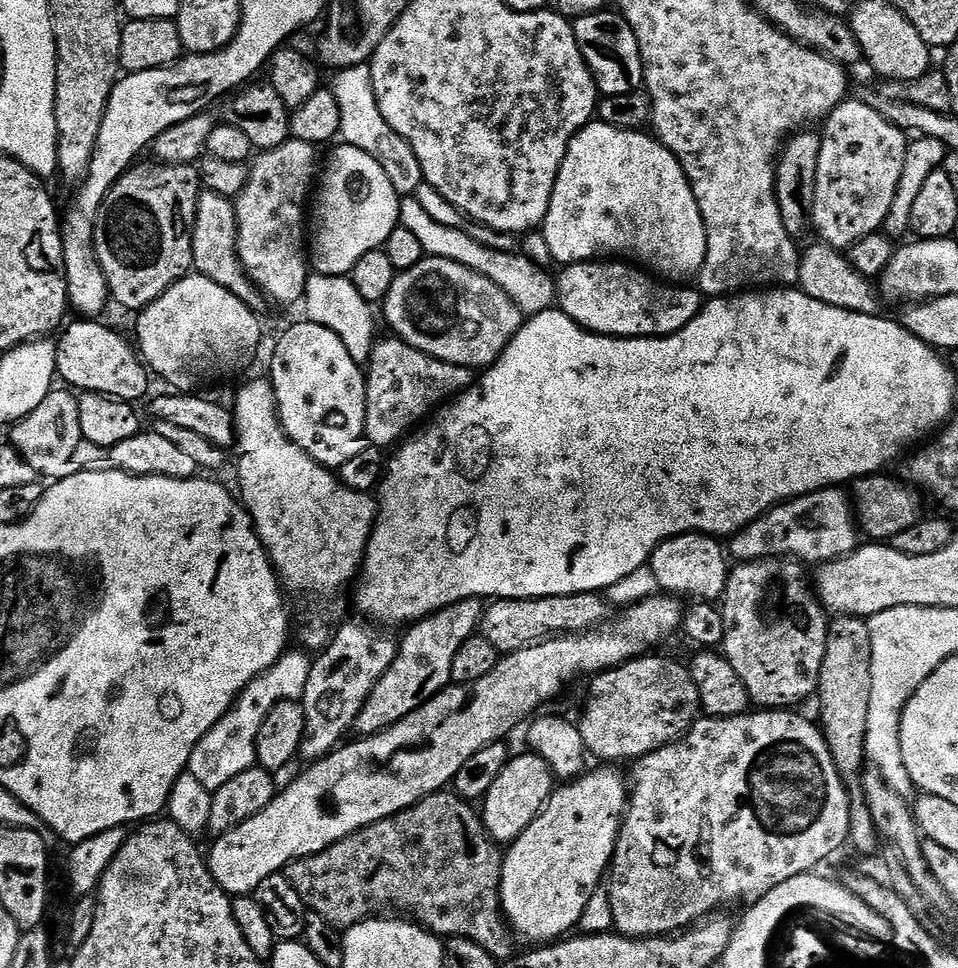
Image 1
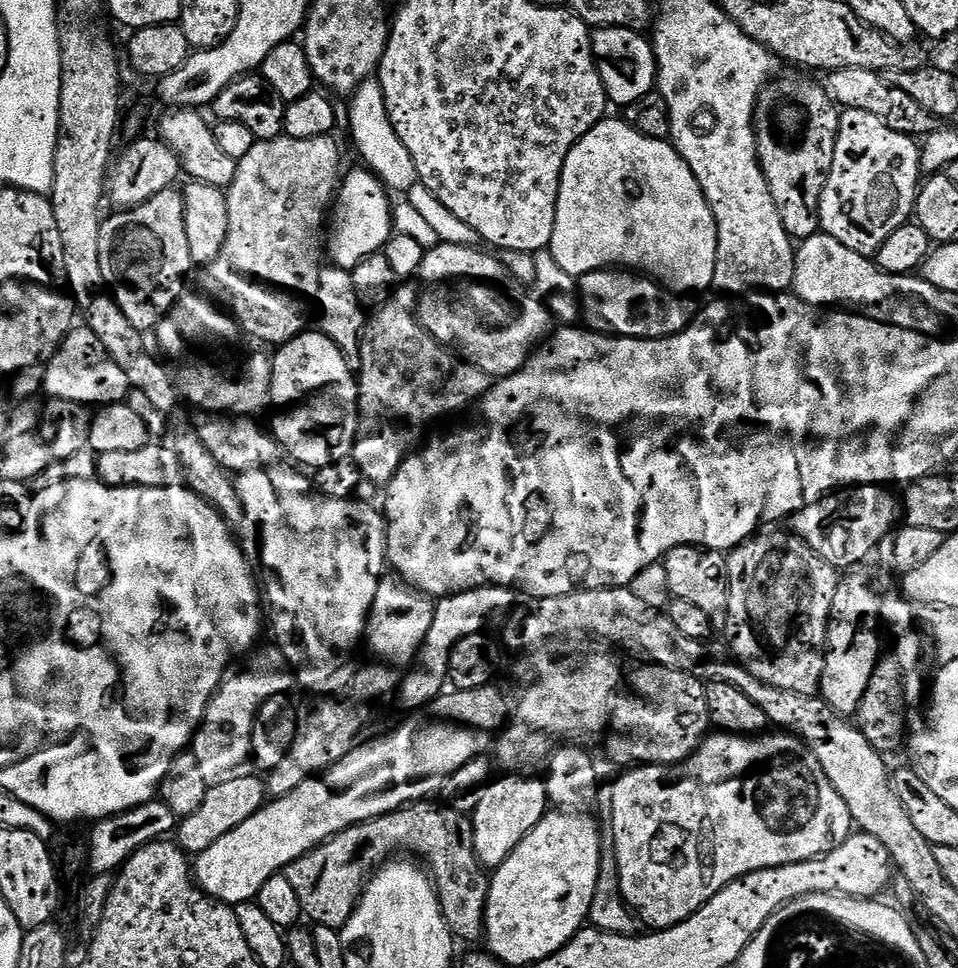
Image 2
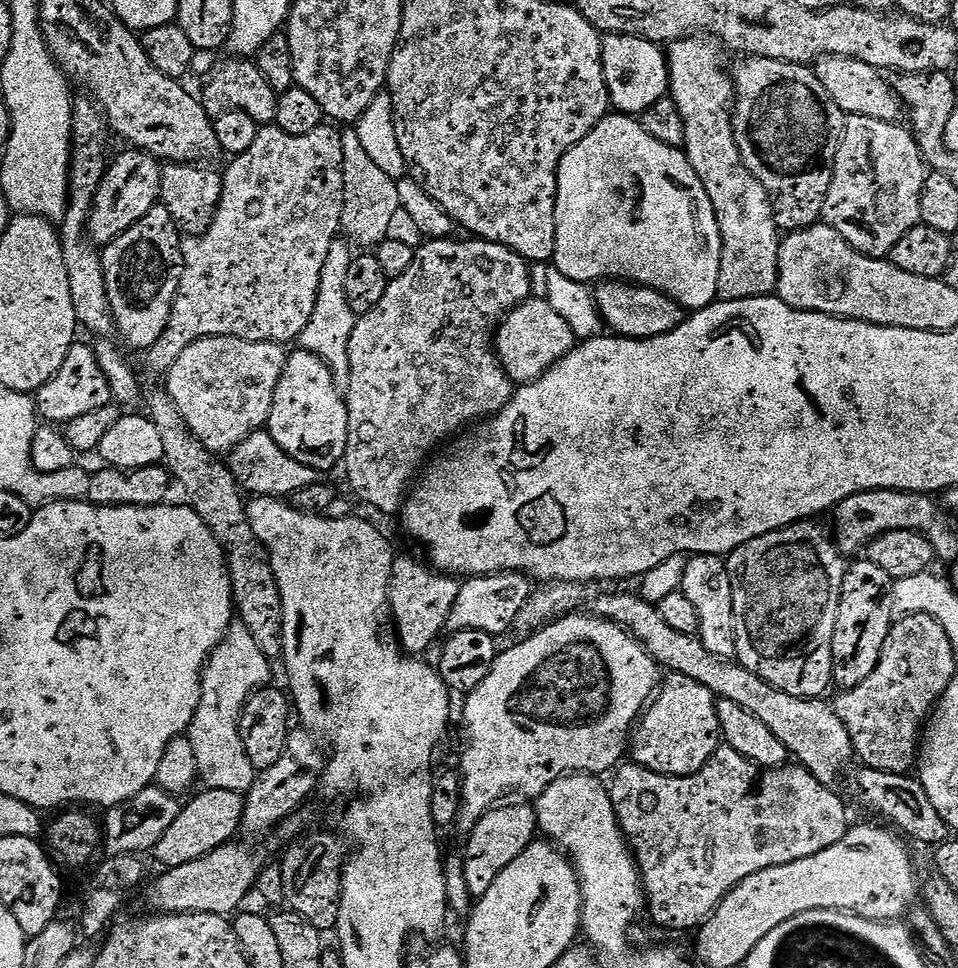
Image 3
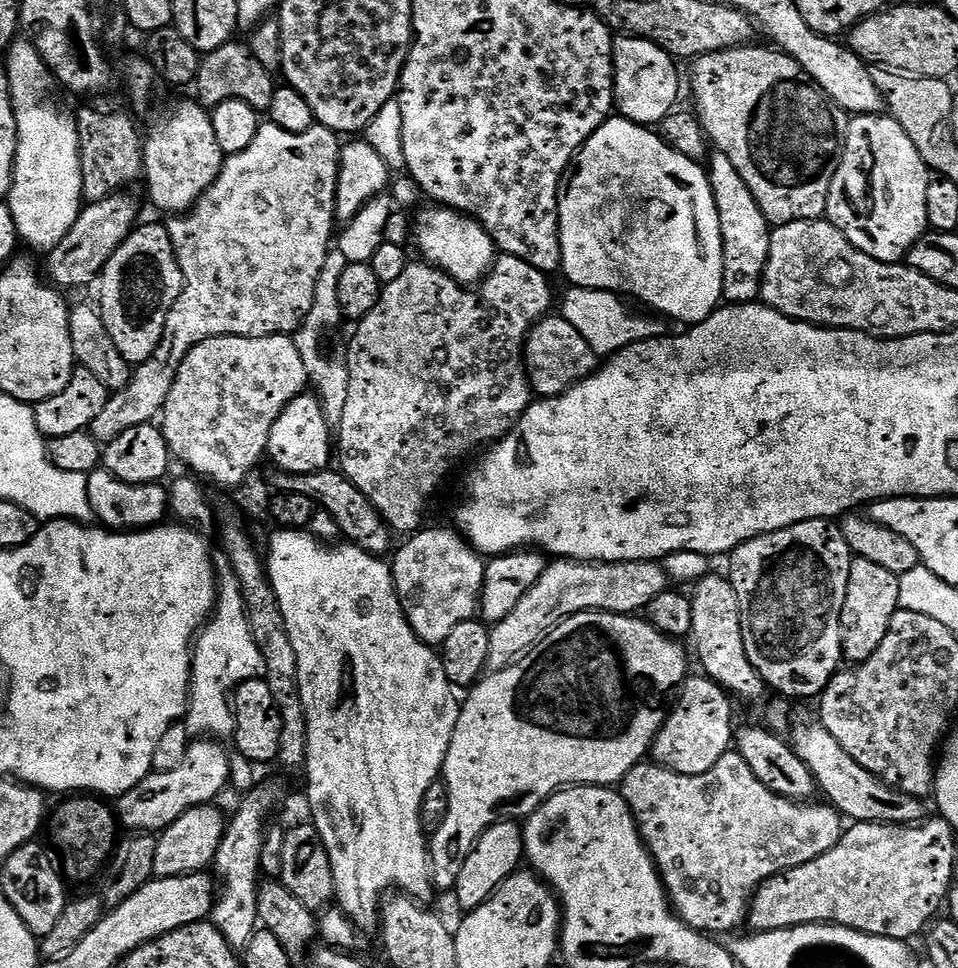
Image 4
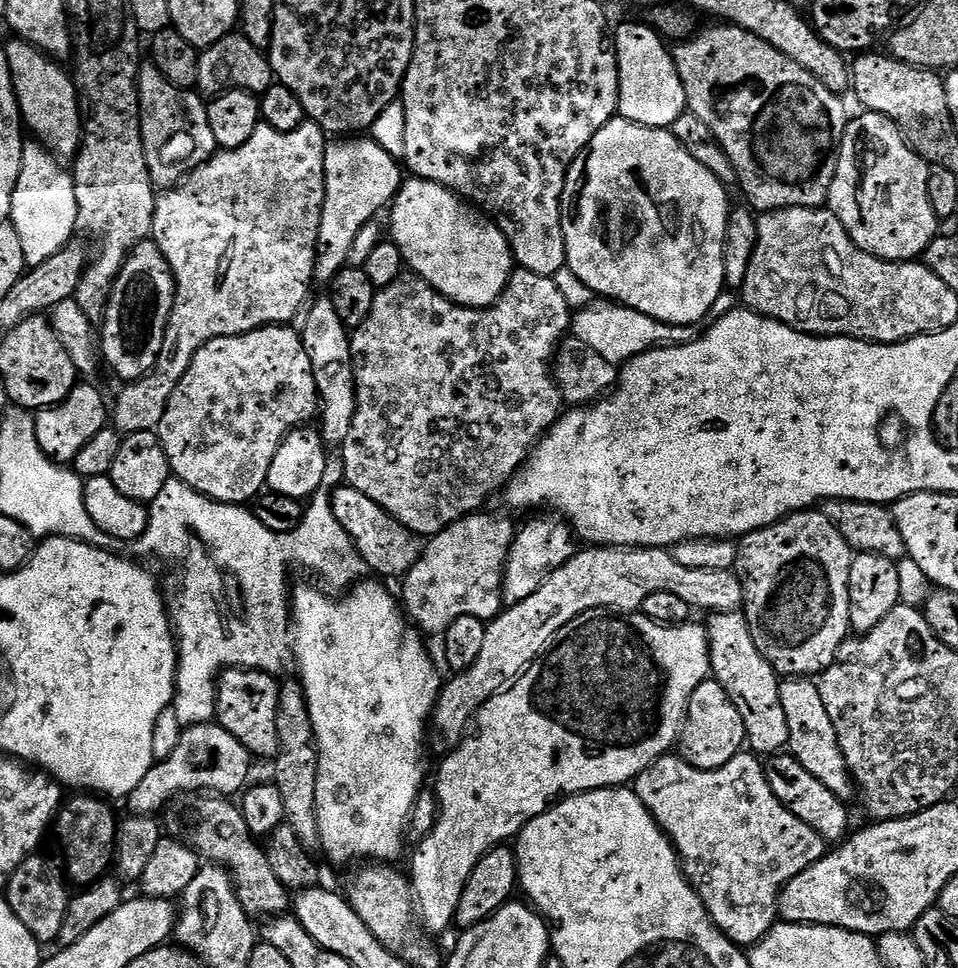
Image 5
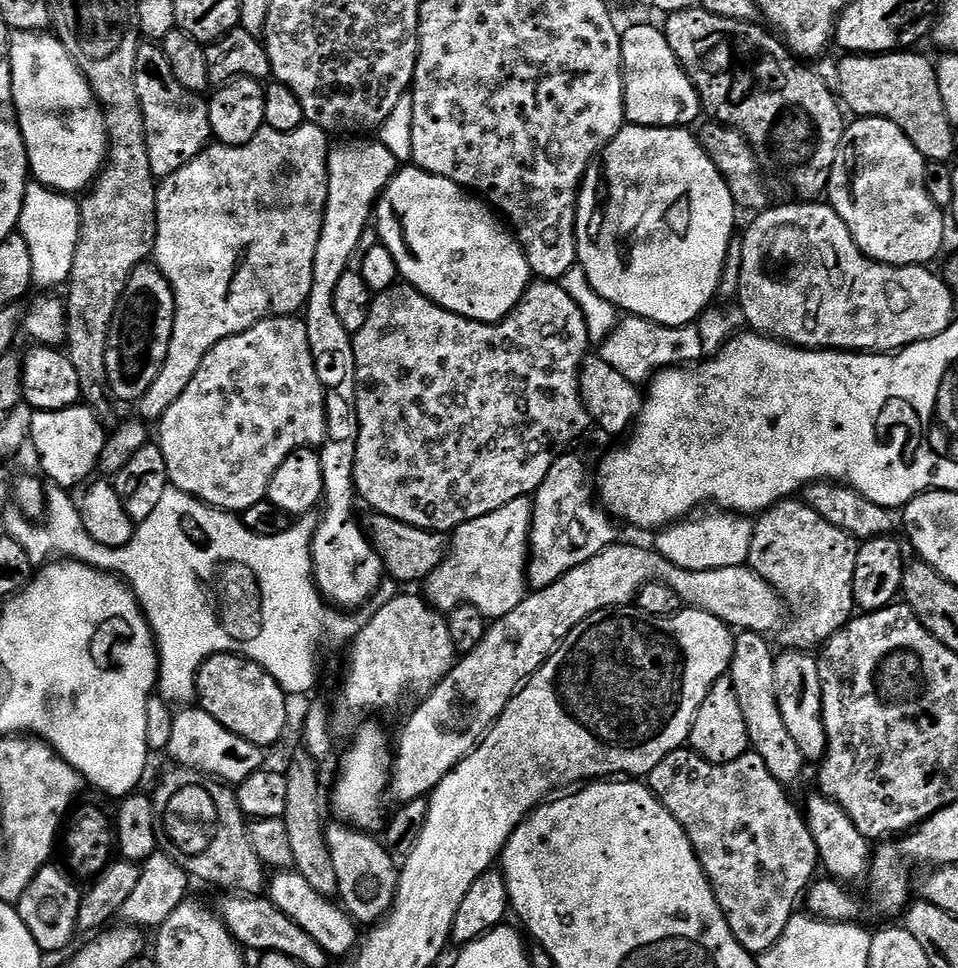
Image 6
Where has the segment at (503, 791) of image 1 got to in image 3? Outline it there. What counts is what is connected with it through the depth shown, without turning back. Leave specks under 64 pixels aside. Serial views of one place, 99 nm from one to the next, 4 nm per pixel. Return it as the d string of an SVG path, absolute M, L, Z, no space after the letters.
M516 802L493 808L467 833L468 845L462 851L462 859L466 886L474 898L484 896L494 883L494 878L498 878L498 874L502 874L502 870L506 870L506 866L510 866L510 862L514 862L514 858L518 858L522 850L526 850L526 846L530 846L537 839L535 807L531 803L512 803Z

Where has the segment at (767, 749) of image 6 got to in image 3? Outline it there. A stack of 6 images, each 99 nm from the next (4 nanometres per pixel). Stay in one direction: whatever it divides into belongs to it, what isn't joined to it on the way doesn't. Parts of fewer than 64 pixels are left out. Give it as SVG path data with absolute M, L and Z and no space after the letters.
M688 556L686 574L682 574L680 591L690 598L690 603L698 610L700 641L710 654L730 660L736 654L736 619L734 618L734 590L730 582L730 570L723 556Z

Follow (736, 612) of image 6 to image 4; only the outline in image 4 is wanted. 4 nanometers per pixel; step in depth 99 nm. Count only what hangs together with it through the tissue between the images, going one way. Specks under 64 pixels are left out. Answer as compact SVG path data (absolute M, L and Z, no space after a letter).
M556 558L545 567L542 578L502 618L502 622L491 625L489 658L487 667L492 672L501 672L530 652L538 641L553 632L563 620L579 612L622 612L640 614L647 609L658 594L669 591L670 581L663 563L654 560L614 562L601 564L583 560Z

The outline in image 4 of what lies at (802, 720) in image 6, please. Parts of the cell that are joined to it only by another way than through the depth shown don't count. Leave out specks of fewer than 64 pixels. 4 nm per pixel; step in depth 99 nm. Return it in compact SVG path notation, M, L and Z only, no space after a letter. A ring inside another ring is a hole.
M815 719L804 720L793 727L790 732L790 743L796 749L798 758L806 762L812 771L819 791L824 792L823 799L849 821L862 824L919 824L925 819L925 801L918 796L899 792L894 786L882 782L870 770L858 766L836 739L826 730L826 726ZM813 720L813 721L812 721ZM796 728L796 729L795 729Z

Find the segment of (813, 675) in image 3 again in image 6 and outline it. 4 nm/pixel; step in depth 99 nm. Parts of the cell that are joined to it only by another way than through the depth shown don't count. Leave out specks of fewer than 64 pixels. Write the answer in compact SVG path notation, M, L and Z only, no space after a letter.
M781 502L759 513L752 525L747 567L780 595L787 611L788 608L792 611L792 621L789 624L787 621L778 632L785 649L819 649L853 619L852 583L857 547L855 536L838 530L838 526L830 526L822 514L814 514L803 502Z

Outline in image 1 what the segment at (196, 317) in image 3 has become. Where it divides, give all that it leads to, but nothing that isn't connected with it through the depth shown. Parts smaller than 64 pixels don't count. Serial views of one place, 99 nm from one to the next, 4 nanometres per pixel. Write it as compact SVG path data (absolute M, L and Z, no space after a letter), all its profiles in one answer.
M291 138L282 146L261 151L251 161L242 194L234 200L236 249L240 261L253 284L269 301L299 305L305 295L310 275L310 256L306 251L306 209L318 180L316 152L317 145Z

